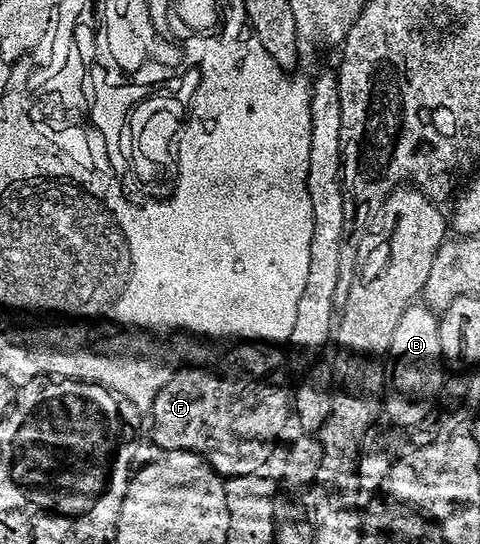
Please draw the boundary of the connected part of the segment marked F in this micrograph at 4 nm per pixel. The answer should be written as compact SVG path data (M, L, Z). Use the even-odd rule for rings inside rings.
M238 343L211 369L183 367L160 387L150 417L149 440L162 451L194 453L204 458L219 477L247 475L261 470L274 449L274 440L286 429L286 420L292 417L292 385L286 382L286 361L281 348L270 343Z

